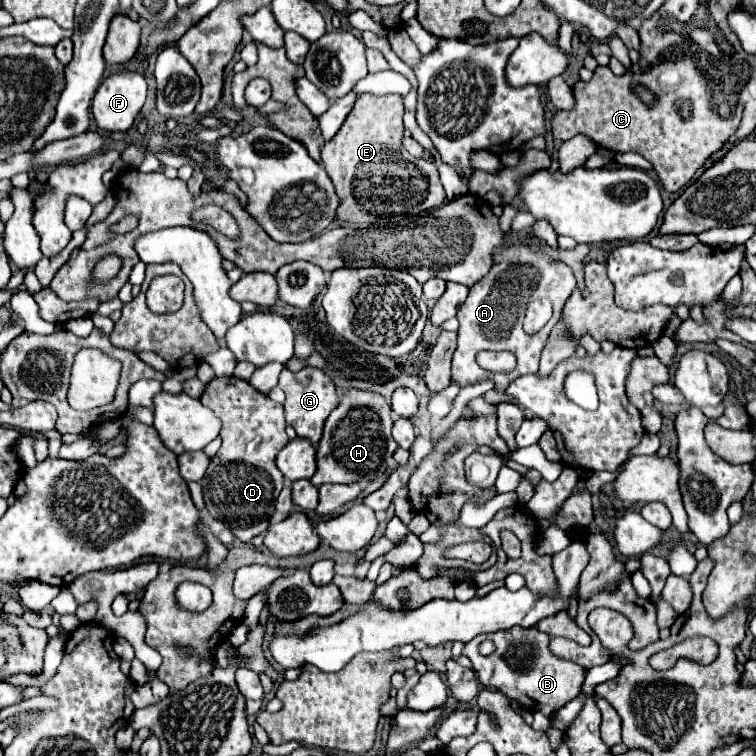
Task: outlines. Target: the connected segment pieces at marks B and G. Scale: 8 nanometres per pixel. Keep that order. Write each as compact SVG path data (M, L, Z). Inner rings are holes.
M513 627L501 633L489 633L475 637L465 645L463 655L471 659L477 679L481 685L493 691L505 693L505 697L515 699L518 704L531 711L540 711L549 718L555 711L563 707L567 701L575 699L585 681L585 669L573 661L565 661L553 653L549 653L549 635L537 631L537 627ZM483 639L491 639L495 643L495 653L489 657L479 655L477 647Z
M307 367L299 373L291 373L291 371L283 369L281 377L279 377L279 387L287 395L287 399L283 403L287 425L291 425L299 437L305 437L313 445L317 445L323 435L323 425L325 425L329 413L337 407L337 387L335 387L333 379L315 367Z

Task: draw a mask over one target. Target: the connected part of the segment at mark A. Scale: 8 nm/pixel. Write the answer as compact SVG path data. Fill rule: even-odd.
M527 235L521 243L505 247L493 255L493 267L487 277L477 281L469 287L469 295L461 309L457 311L459 319L459 347L453 355L453 379L465 387L483 379L495 381L495 391L505 391L507 385L517 379L519 375L537 373L539 369L539 357L545 347L547 335L551 327L561 319L561 309L569 295L575 289L575 277L573 271L549 257L547 253L537 251L541 245L541 239ZM537 297L551 297L553 301L553 317L535 335L527 335L523 331L523 319L525 319L525 301L533 301ZM479 351L511 351L517 357L517 367L511 373L491 373L477 365L475 357Z

